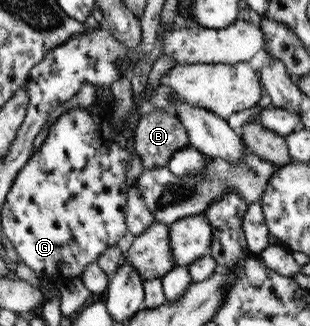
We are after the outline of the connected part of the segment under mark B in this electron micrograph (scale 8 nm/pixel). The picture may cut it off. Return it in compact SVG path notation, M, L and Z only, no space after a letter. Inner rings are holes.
M146 108L135 131L134 149L145 169L165 166L175 151L189 145L178 117Z

